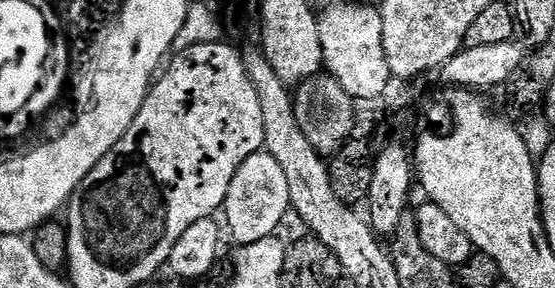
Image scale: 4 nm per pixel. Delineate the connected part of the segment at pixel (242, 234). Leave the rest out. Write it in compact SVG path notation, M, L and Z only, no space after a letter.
M266 151L250 153L240 160L231 180L226 182L225 192L221 197L221 214L223 213L224 217L222 217L222 220L225 222L226 232L227 229L231 232L231 237L235 240L236 246L251 245L257 243L258 240L272 236L278 230L275 228L282 223L283 216L288 215L290 208L289 189L286 185L285 173L278 165L277 159Z

